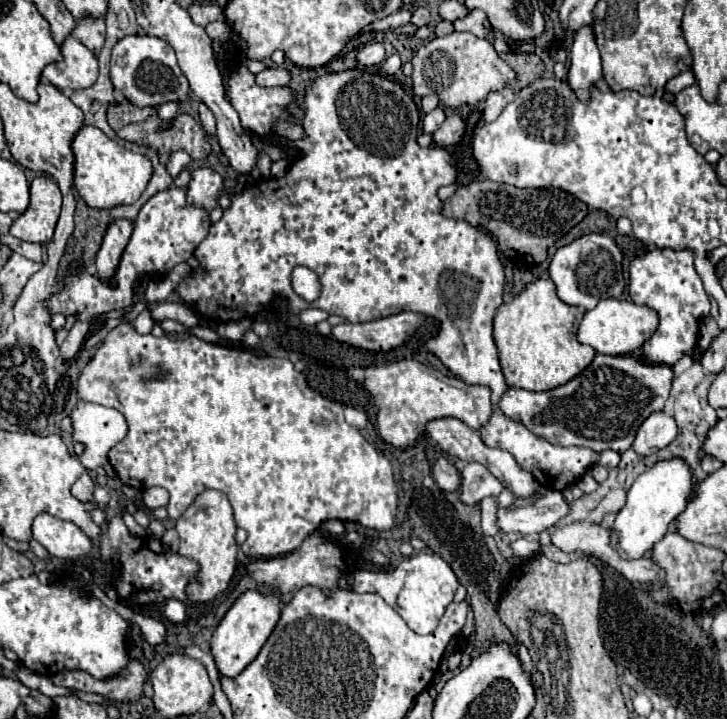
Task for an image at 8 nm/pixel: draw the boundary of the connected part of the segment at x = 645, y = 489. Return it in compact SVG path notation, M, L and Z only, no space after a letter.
M680 456L670 460L660 460L642 476L638 476L628 490L628 498L624 508L618 512L616 522L612 524L612 546L620 552L622 558L640 558L648 552L662 536L668 532L668 526L678 518L680 512L686 510L690 500L694 498L698 482L694 480L694 472L690 464Z

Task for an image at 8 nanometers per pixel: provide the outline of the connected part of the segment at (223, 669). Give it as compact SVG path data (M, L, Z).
M256 590L244 592L236 600L236 604L226 612L226 616L212 634L210 646L218 672L226 678L238 676L258 656L266 638L272 634L278 618L280 618L280 600L276 596L264 596Z

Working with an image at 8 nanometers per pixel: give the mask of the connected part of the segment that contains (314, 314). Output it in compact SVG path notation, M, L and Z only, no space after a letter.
M302 310L300 312L300 320L304 324L318 324L318 322L322 322L326 318L328 318L328 314L322 312L322 310Z

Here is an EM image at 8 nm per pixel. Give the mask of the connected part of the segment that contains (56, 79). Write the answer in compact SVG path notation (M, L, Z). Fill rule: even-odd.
M72 36L64 40L62 56L64 60L46 66L42 76L64 92L90 88L90 84L94 84L94 80L98 78L96 56Z

